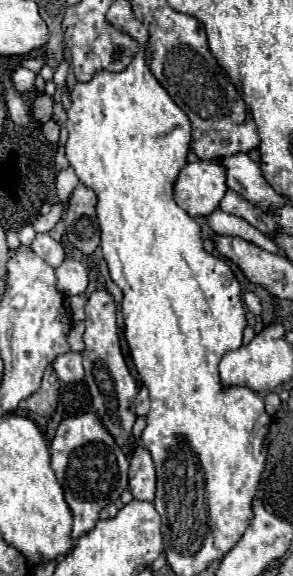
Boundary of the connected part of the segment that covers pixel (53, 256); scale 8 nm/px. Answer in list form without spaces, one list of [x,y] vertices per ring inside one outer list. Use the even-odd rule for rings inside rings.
[[[36,234],[36,238],[34,238],[34,242],[32,242],[30,248],[32,248],[32,252],[36,252],[46,264],[50,264],[52,268],[58,268],[58,266],[64,262],[64,258],[66,258],[62,244],[56,242],[56,240],[52,240],[48,234]]]

